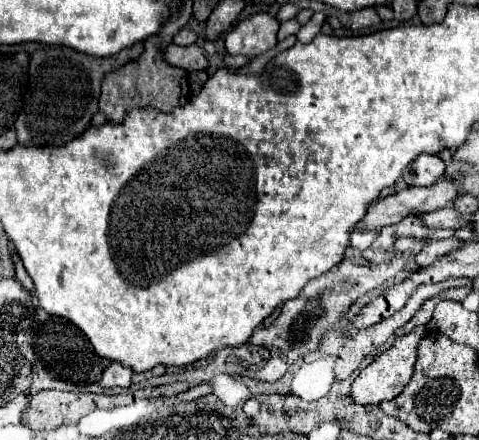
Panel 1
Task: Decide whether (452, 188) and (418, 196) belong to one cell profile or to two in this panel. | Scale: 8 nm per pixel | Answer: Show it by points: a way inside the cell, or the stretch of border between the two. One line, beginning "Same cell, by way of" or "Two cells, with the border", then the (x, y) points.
Same cell, by way of (430, 193)

